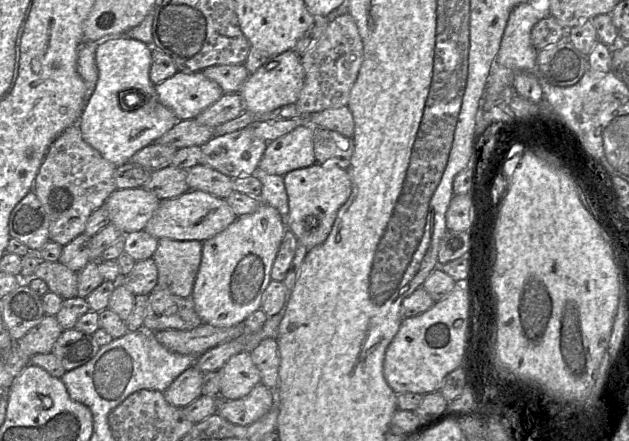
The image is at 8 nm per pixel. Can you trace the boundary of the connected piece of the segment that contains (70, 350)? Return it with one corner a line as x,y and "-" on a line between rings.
71,328
62,332
51,353
61,361
66,371
70,371
87,363
100,347
92,335

